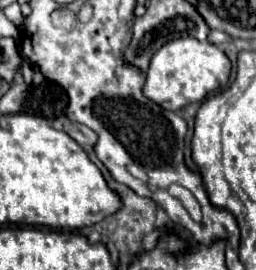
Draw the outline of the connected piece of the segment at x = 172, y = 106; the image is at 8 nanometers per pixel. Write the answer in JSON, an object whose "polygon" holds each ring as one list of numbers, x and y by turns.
{"polygon":[[194,37,174,39,154,53,146,73,144,95,154,103,158,103,162,109,178,111,190,103,206,99,206,95,212,93,214,89,224,87,228,83,230,69,232,69,230,59,216,45,208,41,202,43]]}

